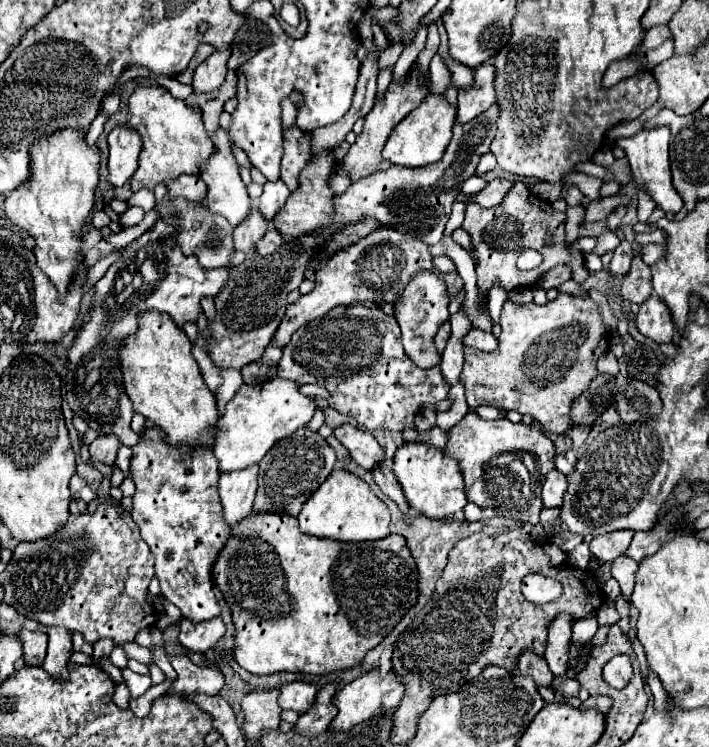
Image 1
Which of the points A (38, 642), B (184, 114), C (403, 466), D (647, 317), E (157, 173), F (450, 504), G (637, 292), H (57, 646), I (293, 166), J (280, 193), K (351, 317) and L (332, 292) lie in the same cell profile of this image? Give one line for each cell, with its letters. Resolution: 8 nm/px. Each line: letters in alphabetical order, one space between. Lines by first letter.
A
B E
C F
D
G
H
I
J
K
L

